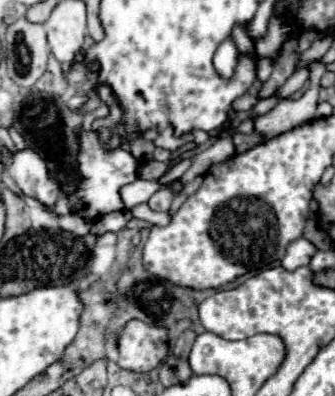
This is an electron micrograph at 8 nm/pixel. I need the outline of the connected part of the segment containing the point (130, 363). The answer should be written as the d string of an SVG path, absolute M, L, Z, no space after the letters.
M139 319L129 321L119 337L119 367L147 373L155 369L169 353L169 331Z

